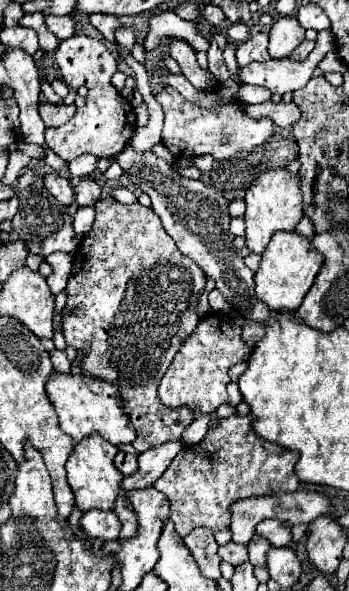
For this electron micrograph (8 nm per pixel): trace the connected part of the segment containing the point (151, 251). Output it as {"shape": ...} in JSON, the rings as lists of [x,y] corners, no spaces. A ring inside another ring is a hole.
{"shape":[[[108,197],[100,199],[94,209],[94,225],[80,241],[66,285],[68,299],[62,311],[62,331],[66,343],[72,345],[82,357],[82,373],[104,379],[118,387],[124,413],[130,417],[136,429],[136,439],[132,445],[142,453],[162,443],[182,439],[184,429],[194,421],[194,409],[170,409],[160,403],[158,383],[178,349],[184,345],[186,337],[190,337],[198,325],[196,301],[204,289],[206,275],[192,259],[186,259],[178,251],[174,239],[164,231],[162,221],[152,207],[144,207],[140,203],[122,205]],[[72,307],[80,307],[82,313],[78,317],[68,315]]]}

